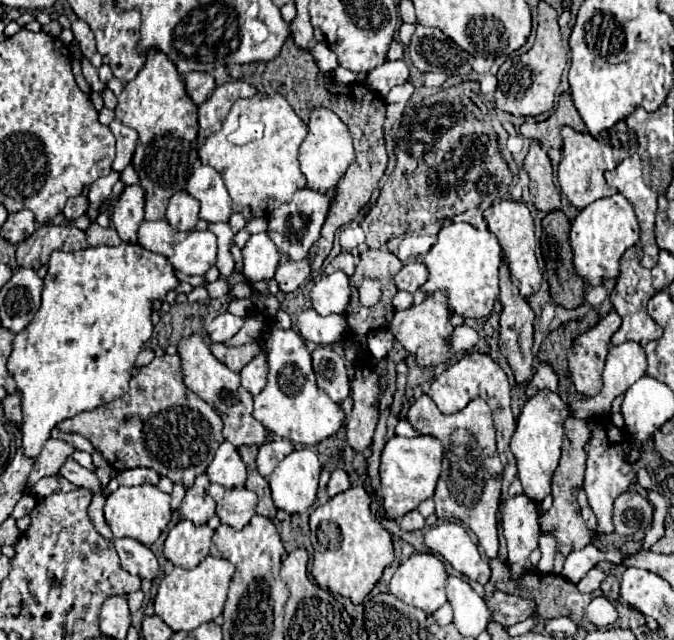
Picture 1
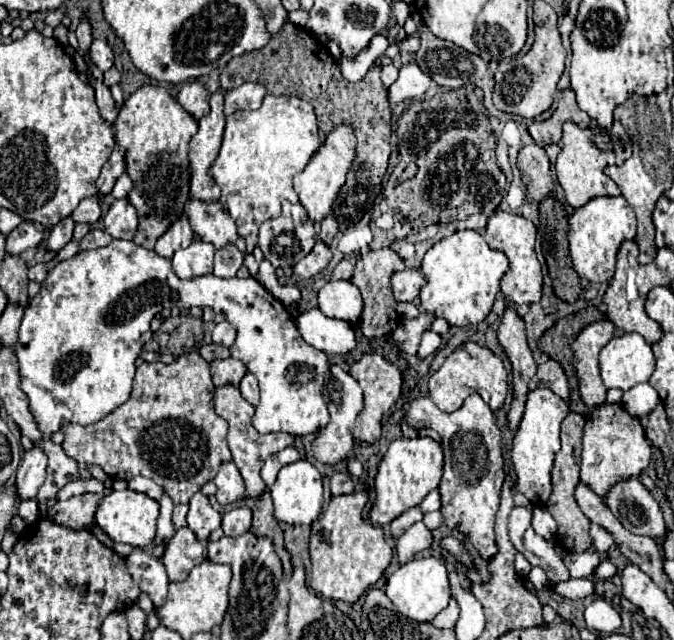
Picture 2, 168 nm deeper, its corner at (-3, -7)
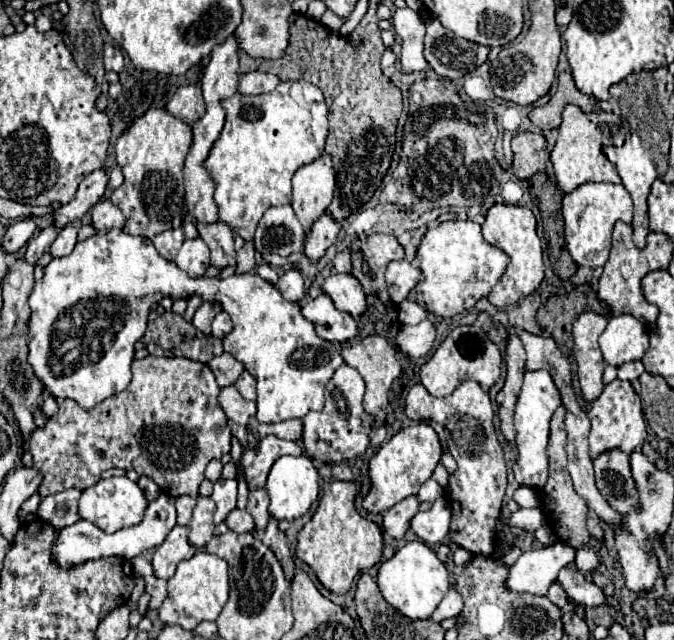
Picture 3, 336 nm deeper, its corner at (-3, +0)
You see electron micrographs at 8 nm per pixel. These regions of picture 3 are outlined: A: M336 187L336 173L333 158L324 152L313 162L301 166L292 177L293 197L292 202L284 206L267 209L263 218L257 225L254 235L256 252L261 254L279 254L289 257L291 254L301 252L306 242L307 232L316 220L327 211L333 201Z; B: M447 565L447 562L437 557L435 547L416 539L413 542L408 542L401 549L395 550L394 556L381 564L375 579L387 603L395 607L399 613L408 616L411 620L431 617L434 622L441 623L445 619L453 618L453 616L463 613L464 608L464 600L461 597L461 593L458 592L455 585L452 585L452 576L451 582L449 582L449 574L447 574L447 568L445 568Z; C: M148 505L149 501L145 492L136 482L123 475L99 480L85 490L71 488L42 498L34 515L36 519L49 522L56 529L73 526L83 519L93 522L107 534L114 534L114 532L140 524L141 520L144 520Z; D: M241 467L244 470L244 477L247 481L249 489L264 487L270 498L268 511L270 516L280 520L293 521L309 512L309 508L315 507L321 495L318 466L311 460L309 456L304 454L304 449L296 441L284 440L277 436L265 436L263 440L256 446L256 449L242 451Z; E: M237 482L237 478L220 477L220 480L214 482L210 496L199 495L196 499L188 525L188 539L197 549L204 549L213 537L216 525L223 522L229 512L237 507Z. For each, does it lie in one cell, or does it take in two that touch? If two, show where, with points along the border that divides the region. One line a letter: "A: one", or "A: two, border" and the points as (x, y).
A: two, border (291, 203), (296, 218), (306, 232)
B: two, border (452, 585), (434, 608), (430, 614), (431, 616)
C: two, border (82, 490), (78, 500), (78, 514), (81, 519)
D: two, border (303, 454), (281, 455), (272, 464), (264, 487)
E: two, border (210, 496), (215, 504), (213, 513), (215, 525)

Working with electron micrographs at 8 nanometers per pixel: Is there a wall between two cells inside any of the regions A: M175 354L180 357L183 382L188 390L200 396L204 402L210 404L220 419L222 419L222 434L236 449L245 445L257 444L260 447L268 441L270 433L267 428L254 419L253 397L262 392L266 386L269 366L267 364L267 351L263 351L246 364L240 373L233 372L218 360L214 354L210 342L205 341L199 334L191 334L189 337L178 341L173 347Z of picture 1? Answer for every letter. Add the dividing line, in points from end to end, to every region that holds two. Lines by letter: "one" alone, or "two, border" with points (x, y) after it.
A: two, border (239, 373), (241, 385), (253, 396)

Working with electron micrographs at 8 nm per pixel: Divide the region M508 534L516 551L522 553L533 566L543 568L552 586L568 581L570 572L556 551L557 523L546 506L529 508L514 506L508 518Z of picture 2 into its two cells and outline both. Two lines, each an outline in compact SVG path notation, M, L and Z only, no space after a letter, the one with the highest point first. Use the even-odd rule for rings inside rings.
M514 506L508 518L508 534L516 551L522 553L532 566L545 570L552 586L568 581L570 572L556 551L556 542L546 541L533 530L532 510Z
M546 506L534 507L532 510L533 530L546 541L556 542L557 523Z

